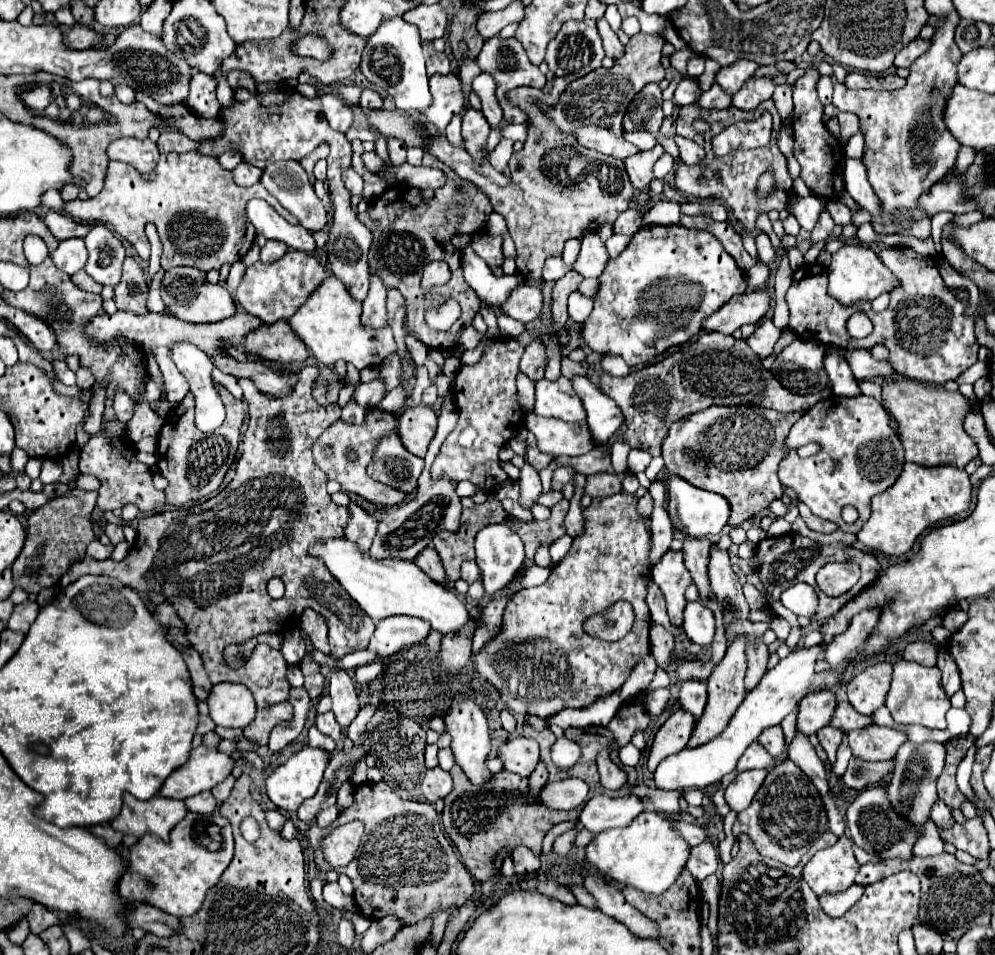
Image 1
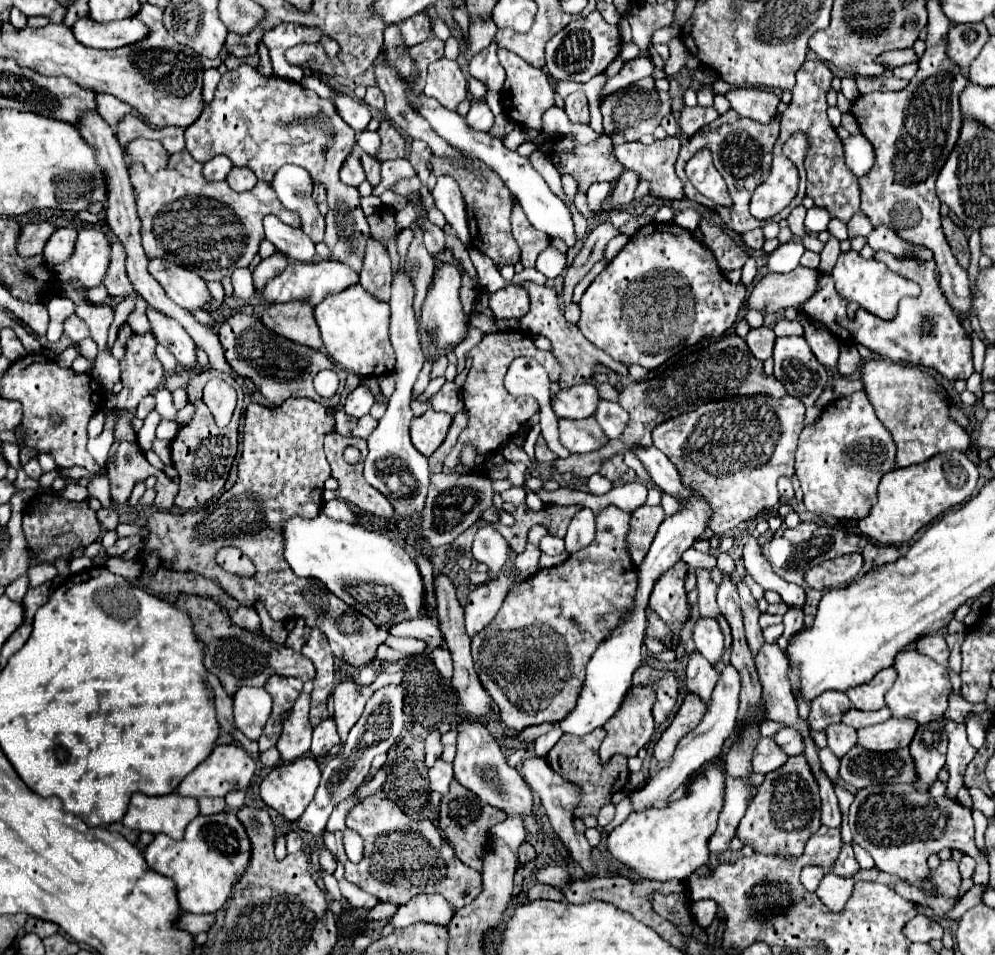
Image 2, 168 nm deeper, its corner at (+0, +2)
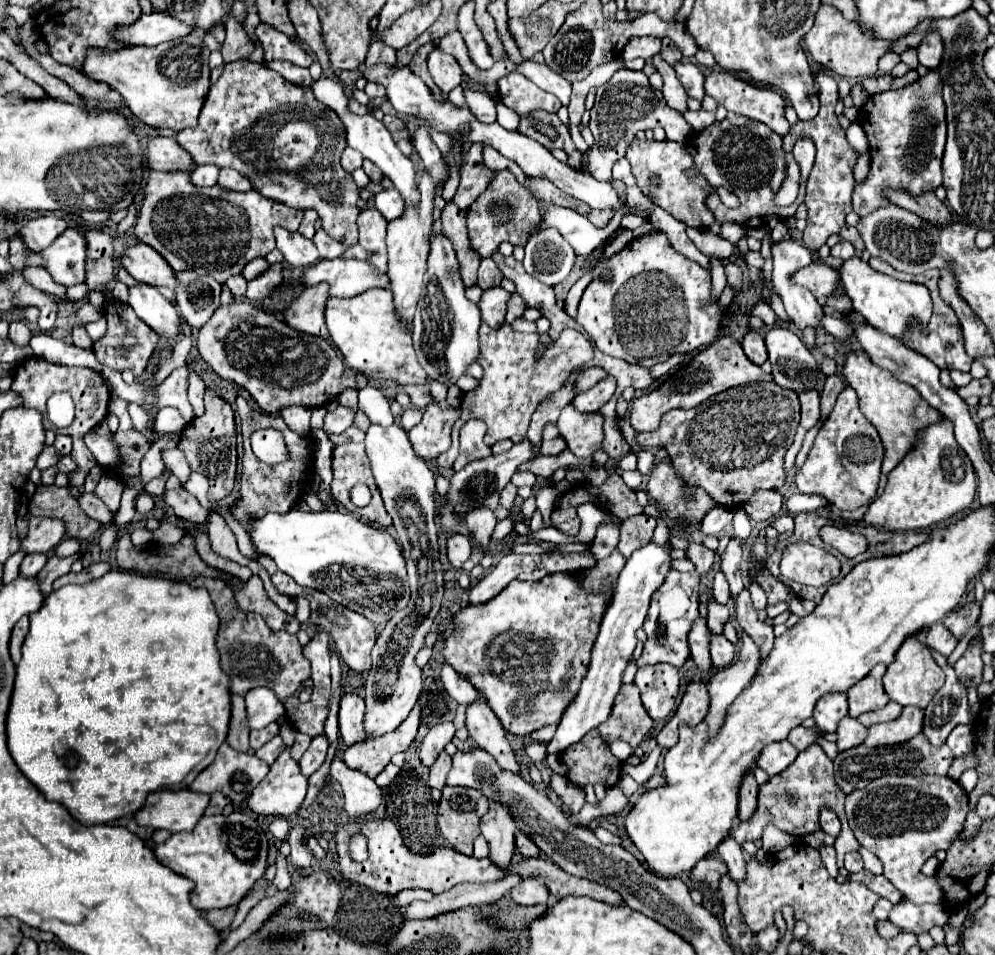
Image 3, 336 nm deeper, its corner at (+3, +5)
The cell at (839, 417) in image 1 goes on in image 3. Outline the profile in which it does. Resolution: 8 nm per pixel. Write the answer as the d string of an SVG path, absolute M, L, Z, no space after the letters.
M845 387L837 397L833 411L819 429L805 465L795 475L795 485L801 493L821 495L837 509L859 509L877 495L879 471L883 461L883 445L877 429L859 409L859 397L851 387Z

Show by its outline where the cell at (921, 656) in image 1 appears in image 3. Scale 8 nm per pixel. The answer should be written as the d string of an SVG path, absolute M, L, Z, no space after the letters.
M939 621L935 625L929 627L929 633L925 637L925 645L933 651L937 651L939 655L945 655L949 657L957 645L957 639L945 629L945 625Z

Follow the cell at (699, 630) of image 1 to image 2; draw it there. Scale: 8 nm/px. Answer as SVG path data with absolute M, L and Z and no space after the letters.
M700 618L696 622L694 628L694 642L696 642L696 650L710 660L712 666L722 662L722 654L724 654L724 636L720 632L720 626L716 620L706 620Z

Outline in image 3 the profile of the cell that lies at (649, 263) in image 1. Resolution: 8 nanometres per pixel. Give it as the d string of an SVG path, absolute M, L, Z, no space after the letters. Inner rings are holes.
M663 231L635 237L623 251L603 261L603 265L599 263L597 267L603 267L603 271L599 271L599 275L593 273L593 281L587 285L581 297L575 321L587 331L601 353L633 365L651 367L655 363L667 361L675 353L689 353L711 345L719 337L721 329L729 325L739 311L735 303L725 311L719 307L719 301L711 297L709 269L677 253ZM607 269L611 271L611 279L603 279Z

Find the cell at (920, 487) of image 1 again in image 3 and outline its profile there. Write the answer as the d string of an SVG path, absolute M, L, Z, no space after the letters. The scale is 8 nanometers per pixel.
M943 419L919 433L913 451L889 473L887 487L863 515L863 521L881 531L919 531L967 509L977 491L977 477L969 457L953 437L951 421Z

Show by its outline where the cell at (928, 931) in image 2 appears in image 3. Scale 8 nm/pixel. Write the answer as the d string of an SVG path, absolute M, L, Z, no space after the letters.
M901 901L889 915L889 921L905 933L921 935L929 933L931 927L943 927L949 919L949 909L945 905L913 905L911 901Z

